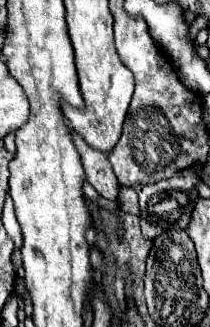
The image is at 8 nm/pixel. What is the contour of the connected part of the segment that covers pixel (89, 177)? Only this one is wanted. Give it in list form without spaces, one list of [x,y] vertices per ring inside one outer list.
[[[69,129],[69,131],[73,135],[75,149],[81,155],[81,163],[85,169],[85,181],[89,181],[101,197],[115,201],[115,197],[119,193],[119,181],[117,181],[117,175],[113,173],[111,163],[107,161],[107,155],[91,149],[83,141],[83,137],[79,133],[75,133],[73,129]]]

